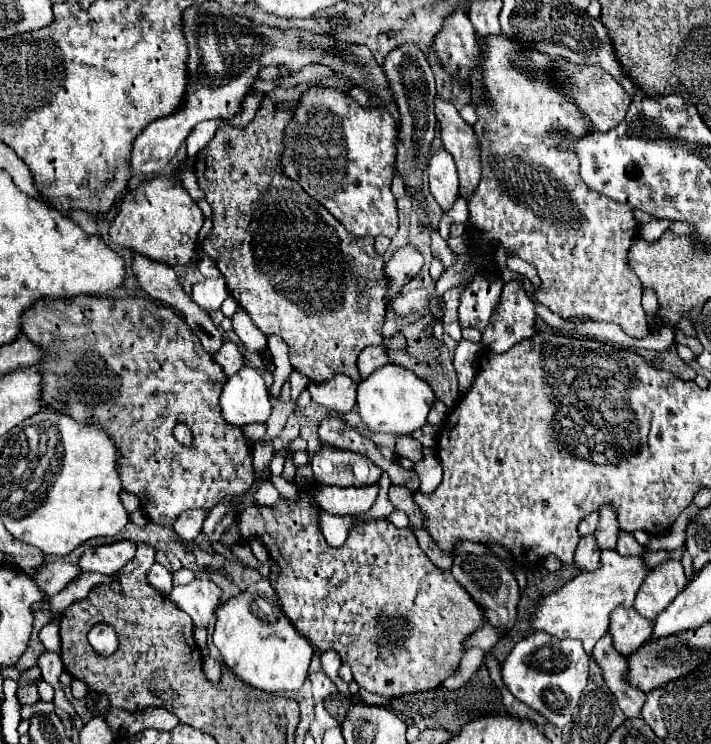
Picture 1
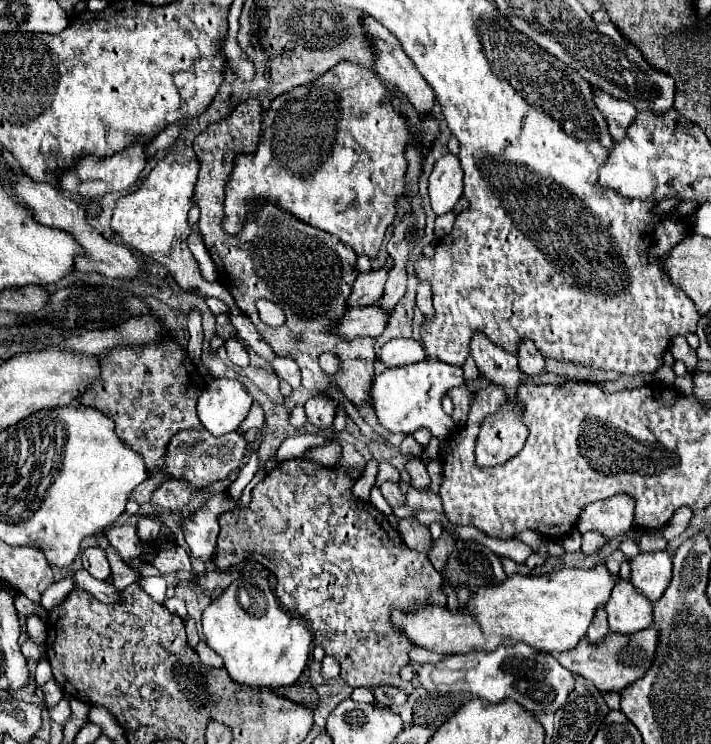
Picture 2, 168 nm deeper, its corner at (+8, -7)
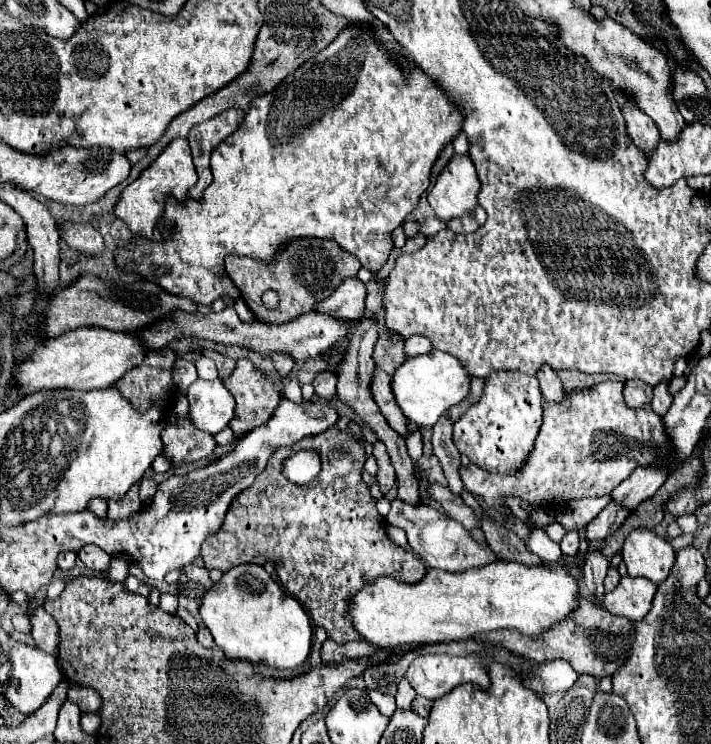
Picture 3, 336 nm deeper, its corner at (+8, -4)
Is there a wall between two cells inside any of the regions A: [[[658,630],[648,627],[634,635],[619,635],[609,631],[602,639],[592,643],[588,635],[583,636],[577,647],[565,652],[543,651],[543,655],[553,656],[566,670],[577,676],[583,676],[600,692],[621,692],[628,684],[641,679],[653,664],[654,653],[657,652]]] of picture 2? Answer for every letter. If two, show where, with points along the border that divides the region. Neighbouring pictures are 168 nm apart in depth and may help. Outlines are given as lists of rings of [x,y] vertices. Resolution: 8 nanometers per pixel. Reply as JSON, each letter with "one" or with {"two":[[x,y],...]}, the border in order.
{"A":"one"}

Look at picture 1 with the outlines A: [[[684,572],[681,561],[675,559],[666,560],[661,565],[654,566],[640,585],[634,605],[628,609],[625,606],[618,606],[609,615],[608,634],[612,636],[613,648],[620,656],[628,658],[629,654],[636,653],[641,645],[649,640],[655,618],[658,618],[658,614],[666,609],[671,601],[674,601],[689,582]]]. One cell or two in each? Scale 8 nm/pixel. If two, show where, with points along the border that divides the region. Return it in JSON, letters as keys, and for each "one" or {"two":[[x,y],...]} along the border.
{"A":{"two":[[633,605],[633,608],[640,615],[653,622]]}}

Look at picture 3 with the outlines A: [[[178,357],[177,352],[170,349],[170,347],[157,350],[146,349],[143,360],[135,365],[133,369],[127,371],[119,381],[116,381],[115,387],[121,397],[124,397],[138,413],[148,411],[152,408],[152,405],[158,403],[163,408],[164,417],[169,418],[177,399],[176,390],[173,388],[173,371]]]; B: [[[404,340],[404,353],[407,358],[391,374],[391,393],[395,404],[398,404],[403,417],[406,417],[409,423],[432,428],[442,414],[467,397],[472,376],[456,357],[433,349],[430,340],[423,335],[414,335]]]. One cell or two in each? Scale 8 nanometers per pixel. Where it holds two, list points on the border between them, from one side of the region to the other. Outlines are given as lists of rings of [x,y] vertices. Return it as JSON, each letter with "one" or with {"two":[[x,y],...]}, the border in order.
{"A":"one","B":{"two":[[433,349],[429,352],[407,357]]}}

